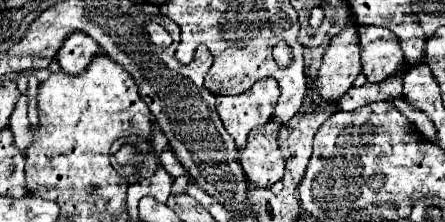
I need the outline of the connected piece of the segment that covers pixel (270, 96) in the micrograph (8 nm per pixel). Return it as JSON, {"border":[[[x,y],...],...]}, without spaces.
{"border":[[[264,78],[248,89],[248,93],[236,97],[216,97],[216,111],[226,131],[234,137],[236,149],[246,147],[246,137],[254,127],[266,125],[272,119],[279,96],[276,80]]]}

